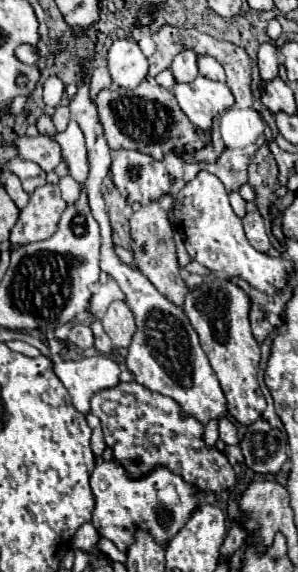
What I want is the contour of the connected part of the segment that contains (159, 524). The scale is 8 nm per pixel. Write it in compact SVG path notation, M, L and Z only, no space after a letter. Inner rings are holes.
M96 457L96 467L90 475L90 487L96 499L96 507L92 511L92 525L102 537L110 539L124 553L134 543L138 529L148 531L158 545L166 547L168 541L186 525L186 521L192 517L192 513L204 499L200 487L186 483L180 475L172 473L164 465L156 465L146 477L132 479L116 459L104 461L102 457ZM170 483L176 487L178 493L178 503L172 505L158 499L158 491L162 491Z

